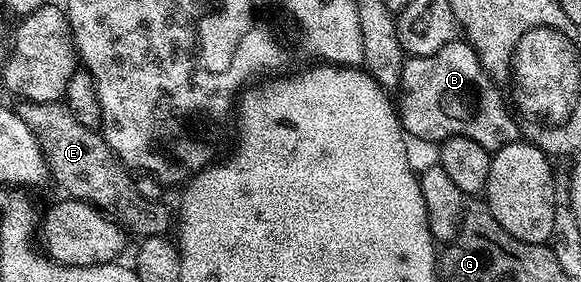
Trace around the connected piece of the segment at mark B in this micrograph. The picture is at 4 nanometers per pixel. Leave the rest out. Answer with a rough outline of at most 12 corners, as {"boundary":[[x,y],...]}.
{"boundary":[[456,39],[404,60],[397,116],[414,140],[494,151],[519,122]]}

